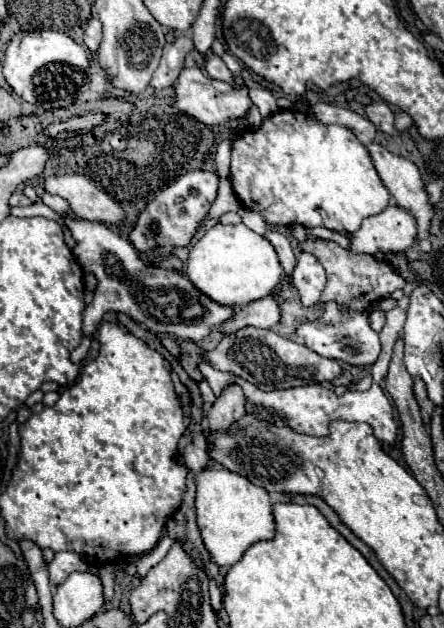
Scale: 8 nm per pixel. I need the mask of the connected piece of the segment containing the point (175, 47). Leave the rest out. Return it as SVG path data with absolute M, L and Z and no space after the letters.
M181 33L175 35L175 41L173 43L167 43L163 47L163 57L161 57L161 63L159 67L155 69L153 77L151 77L151 87L153 89L167 89L171 87L181 69L183 69L183 61L185 61L185 55L193 49L193 41Z

